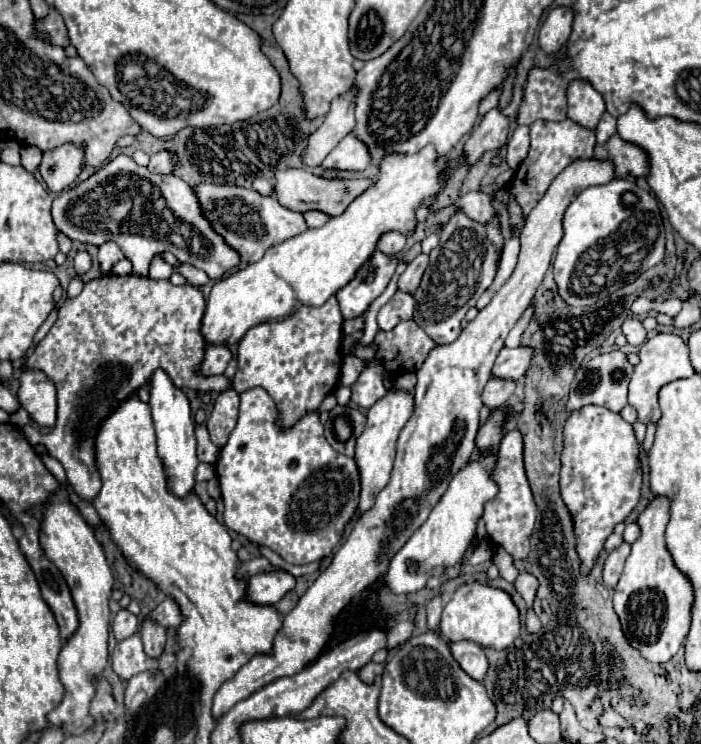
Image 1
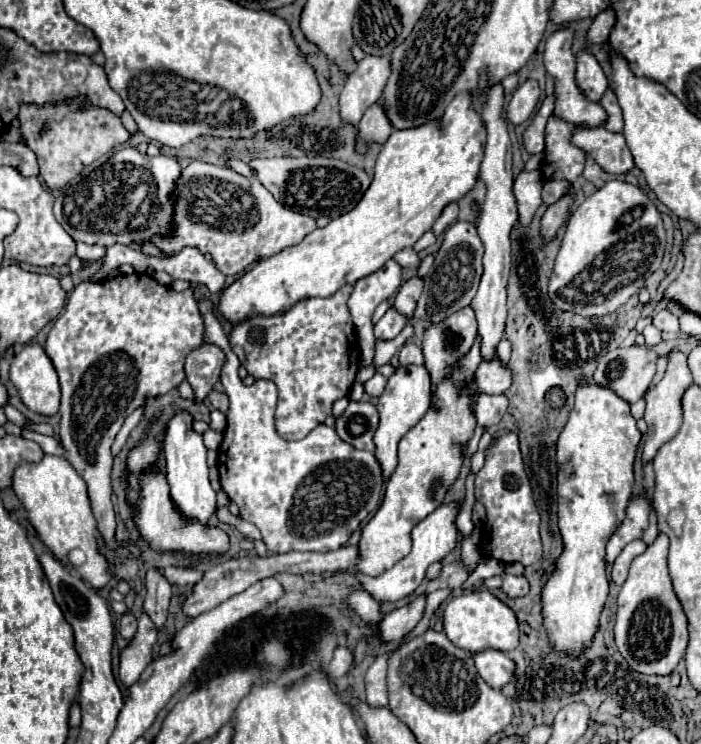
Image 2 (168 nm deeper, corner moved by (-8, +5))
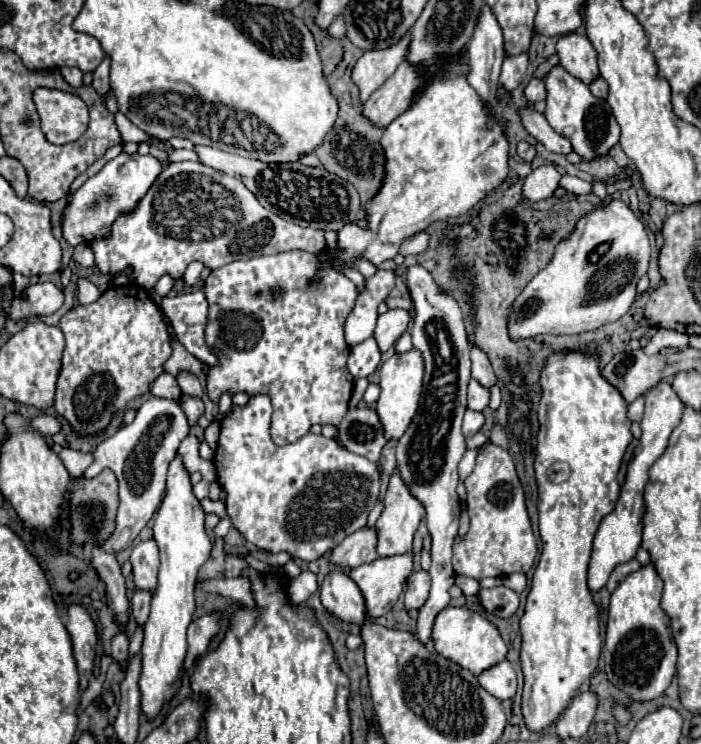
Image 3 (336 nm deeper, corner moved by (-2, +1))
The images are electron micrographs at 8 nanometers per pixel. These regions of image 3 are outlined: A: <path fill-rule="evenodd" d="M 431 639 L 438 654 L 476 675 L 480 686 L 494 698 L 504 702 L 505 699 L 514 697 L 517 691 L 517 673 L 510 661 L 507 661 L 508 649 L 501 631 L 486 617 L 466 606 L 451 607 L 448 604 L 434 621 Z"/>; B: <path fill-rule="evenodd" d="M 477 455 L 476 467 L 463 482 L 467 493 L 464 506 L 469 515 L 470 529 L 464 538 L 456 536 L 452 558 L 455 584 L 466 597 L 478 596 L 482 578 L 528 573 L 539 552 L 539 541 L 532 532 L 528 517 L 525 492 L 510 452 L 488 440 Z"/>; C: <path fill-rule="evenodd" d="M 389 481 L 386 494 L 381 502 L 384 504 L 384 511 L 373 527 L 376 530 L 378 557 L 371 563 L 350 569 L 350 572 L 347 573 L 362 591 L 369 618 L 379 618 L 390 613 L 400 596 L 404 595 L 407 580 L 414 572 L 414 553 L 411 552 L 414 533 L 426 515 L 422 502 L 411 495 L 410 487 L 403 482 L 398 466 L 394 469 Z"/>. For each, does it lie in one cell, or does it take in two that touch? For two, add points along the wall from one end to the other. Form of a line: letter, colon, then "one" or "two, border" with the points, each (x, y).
A: two, border (506, 660), (500, 660), (496, 664), (489, 666), (477, 676)
B: two, border (455, 574), (466, 574), (480, 580)
C: two, border (410, 552), (394, 555), (378, 556)

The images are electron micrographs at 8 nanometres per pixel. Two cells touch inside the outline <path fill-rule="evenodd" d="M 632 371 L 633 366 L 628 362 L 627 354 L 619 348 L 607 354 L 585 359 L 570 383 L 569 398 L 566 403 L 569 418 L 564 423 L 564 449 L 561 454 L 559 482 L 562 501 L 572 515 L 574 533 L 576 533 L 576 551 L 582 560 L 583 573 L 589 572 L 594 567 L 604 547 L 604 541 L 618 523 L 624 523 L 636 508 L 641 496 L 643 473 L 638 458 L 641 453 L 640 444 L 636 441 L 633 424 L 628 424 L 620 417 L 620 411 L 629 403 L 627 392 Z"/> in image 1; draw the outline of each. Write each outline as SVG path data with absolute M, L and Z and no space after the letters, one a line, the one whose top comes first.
M620 348L607 354L585 359L570 383L569 398L566 403L567 414L570 415L584 406L591 405L604 406L612 412L620 413L622 408L629 403L627 392L632 371L633 366L628 362L627 354Z
M595 405L584 406L569 415L564 423L563 442L560 494L572 515L576 551L582 560L582 571L587 573L594 567L608 535L618 523L624 523L640 500L640 444L633 424L625 422L620 413Z

